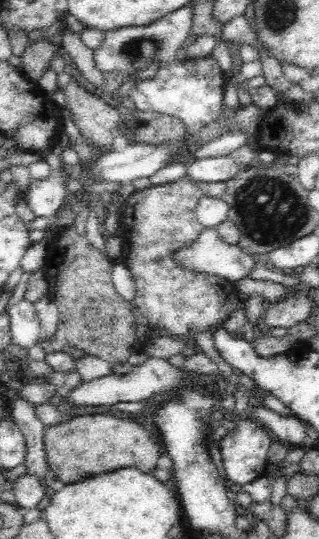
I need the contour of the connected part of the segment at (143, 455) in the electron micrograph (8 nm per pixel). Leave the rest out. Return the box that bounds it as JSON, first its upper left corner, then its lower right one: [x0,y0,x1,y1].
[44,415,162,485]

